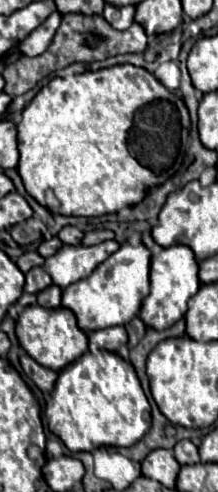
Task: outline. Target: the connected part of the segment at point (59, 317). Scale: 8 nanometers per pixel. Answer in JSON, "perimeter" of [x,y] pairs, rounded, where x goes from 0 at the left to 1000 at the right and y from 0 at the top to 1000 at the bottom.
{"perimeter":[[[133,620],[96,632],[78,648],[78,689],[96,705],[197,746],[243,754],[280,754],[298,742],[335,738],[399,713],[399,681],[353,665],[353,648],[335,632],[298,624],[206,628],[188,620]]]}

